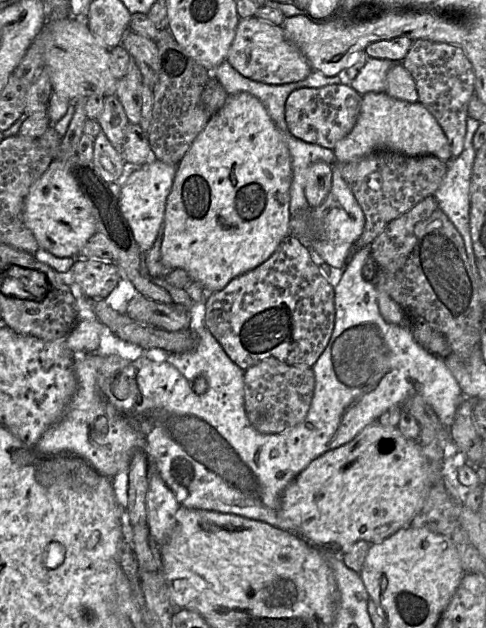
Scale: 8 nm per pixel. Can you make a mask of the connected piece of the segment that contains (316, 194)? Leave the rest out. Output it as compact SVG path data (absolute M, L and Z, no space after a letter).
M318 161L306 173L305 197L311 209L318 207L328 196L332 185L332 165Z

